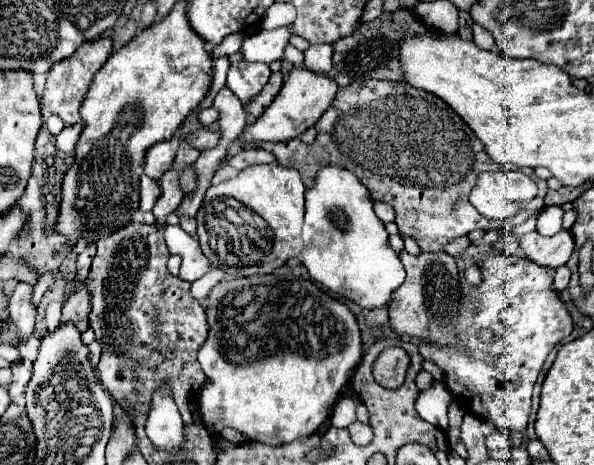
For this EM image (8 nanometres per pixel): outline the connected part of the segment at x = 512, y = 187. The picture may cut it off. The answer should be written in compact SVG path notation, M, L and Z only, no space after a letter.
M497 171L497 173L481 173L477 185L473 187L473 207L485 215L487 219L511 219L515 215L513 201L529 201L537 195L537 185L521 171Z

